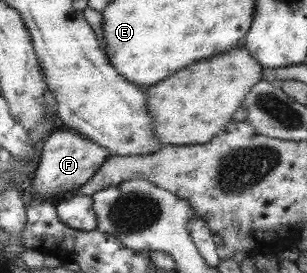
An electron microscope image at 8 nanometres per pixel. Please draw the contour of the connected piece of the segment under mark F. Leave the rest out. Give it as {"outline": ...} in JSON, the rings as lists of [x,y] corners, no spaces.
{"outline":[[[55,131],[44,141],[42,155],[32,180],[33,194],[39,194],[43,198],[54,199],[59,194],[68,194],[87,184],[94,174],[105,165],[111,154],[105,146],[99,146],[79,133],[69,131]]]}

